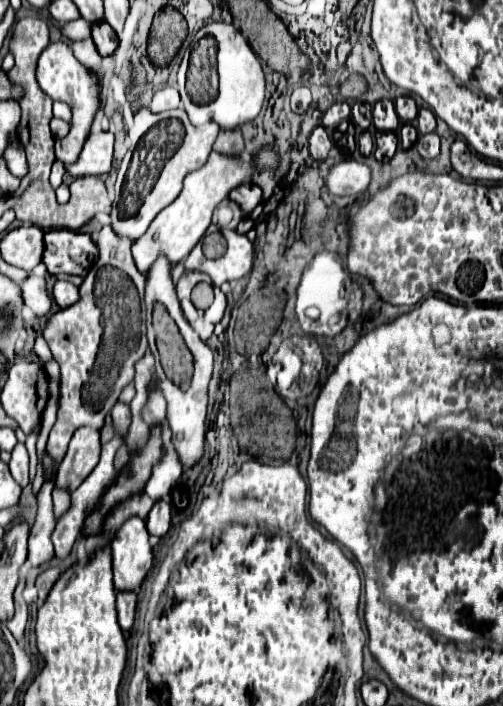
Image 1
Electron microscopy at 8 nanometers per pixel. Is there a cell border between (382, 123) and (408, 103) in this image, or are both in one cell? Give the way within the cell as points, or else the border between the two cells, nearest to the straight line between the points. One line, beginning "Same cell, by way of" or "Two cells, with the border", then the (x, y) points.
Two cells, with the border (394, 102), (397, 116), (399, 117), (399, 120), (401, 120), (402, 123)

